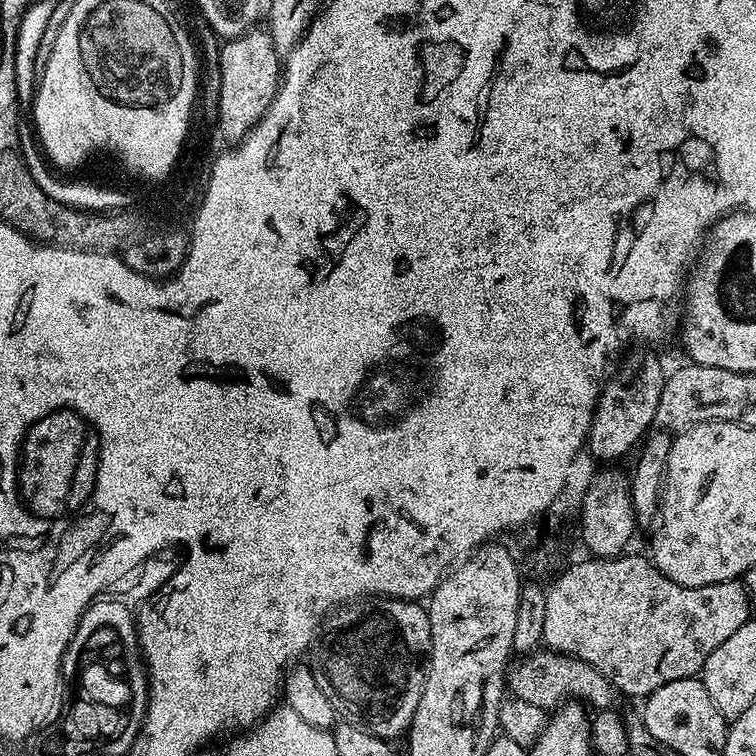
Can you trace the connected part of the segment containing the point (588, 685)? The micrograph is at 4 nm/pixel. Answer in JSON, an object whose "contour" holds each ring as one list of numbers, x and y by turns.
{"contour":[[537,650,511,665,506,673,506,688,515,699,530,702,545,710,555,710,569,701,579,702,592,710,608,710,618,699,618,693,606,677,594,666,576,656,563,656,561,652]]}

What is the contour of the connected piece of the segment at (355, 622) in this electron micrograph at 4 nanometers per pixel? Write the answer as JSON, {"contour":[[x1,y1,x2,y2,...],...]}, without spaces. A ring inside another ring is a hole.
{"contour":[[380,598,375,602,352,602,333,611,323,621,306,660,318,686,322,686,322,694,330,698,337,717,392,742,395,736,403,737,412,724,422,698,426,661,431,651,427,607,411,600]]}

